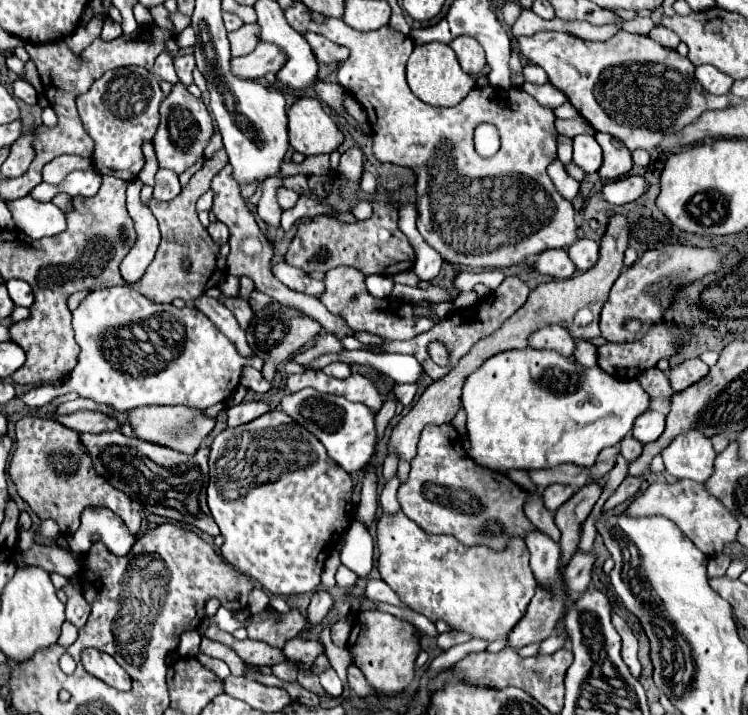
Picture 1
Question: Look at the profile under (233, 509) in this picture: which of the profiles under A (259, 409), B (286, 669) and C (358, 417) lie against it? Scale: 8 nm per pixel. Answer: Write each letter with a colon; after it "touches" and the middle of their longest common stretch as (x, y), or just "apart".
A: touches (249, 422)
B: apart
C: touches (317, 440)

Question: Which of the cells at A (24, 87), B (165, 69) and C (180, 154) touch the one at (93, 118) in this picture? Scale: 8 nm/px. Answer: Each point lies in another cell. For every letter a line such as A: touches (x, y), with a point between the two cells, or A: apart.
A: apart
B: touches (154, 75)
C: touches (159, 119)

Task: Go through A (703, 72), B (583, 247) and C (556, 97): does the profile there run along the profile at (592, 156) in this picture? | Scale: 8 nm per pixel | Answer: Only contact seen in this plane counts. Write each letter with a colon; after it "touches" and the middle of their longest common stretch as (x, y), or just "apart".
A: apart
B: apart
C: apart

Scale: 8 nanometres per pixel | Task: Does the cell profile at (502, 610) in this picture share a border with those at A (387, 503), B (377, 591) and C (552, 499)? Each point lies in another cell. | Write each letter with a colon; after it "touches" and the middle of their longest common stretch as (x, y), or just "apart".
A: touches (390, 513)
B: touches (393, 590)
C: apart

